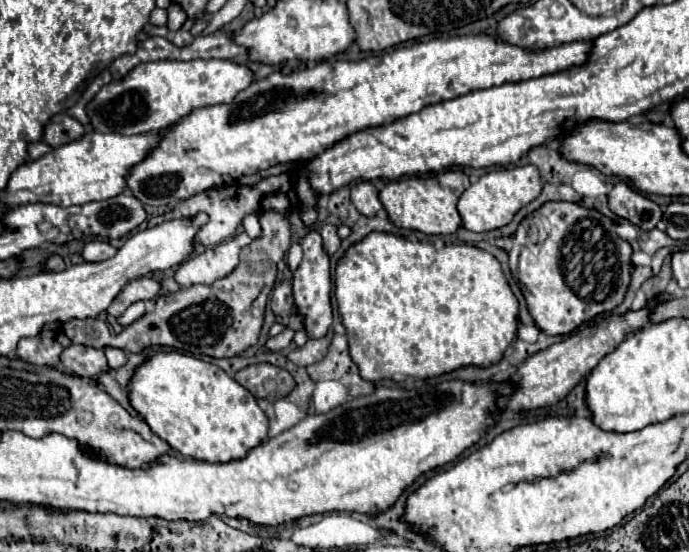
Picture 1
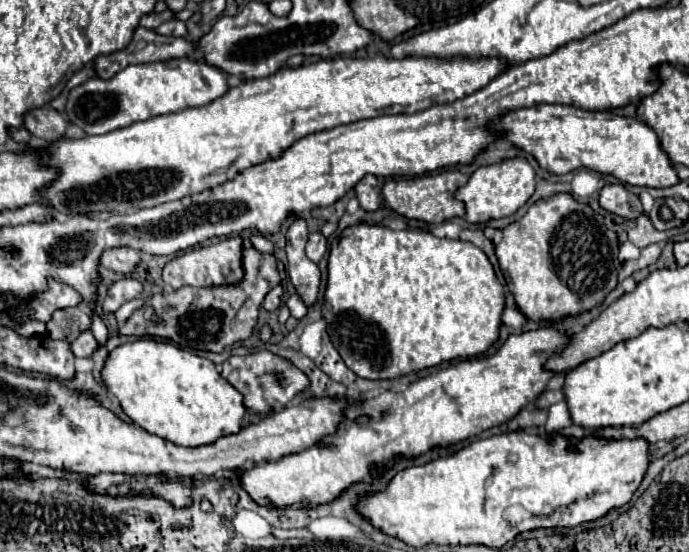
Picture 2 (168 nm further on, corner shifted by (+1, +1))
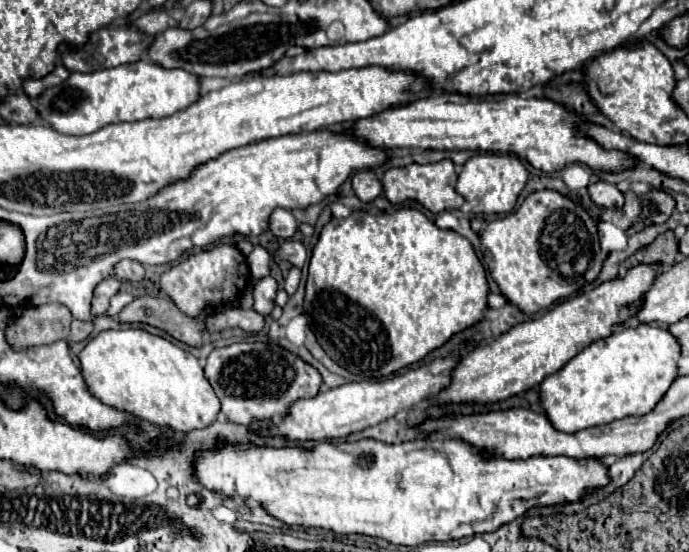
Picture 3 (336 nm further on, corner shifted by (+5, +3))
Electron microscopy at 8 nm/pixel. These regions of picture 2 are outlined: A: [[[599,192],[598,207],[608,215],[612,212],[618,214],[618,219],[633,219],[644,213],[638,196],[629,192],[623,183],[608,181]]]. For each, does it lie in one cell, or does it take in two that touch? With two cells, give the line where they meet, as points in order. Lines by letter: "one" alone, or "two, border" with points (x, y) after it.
A: one

